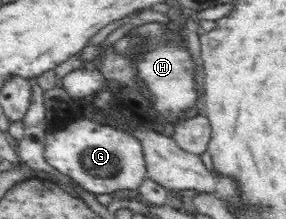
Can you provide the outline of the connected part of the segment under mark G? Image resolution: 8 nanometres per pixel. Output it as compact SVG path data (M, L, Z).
M77 120L61 130L49 134L43 144L43 157L53 168L77 181L83 188L93 194L112 194L115 192L137 191L143 181L148 178L146 173L144 148L139 139L127 132L119 132L109 126L101 126L91 120Z

